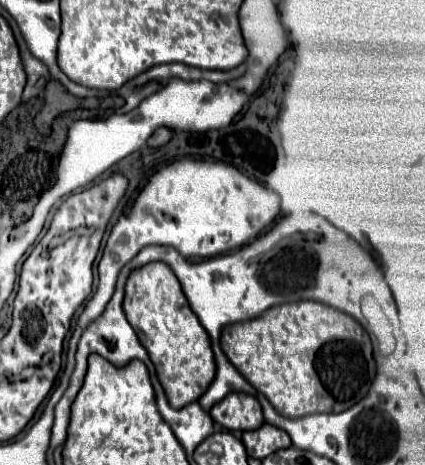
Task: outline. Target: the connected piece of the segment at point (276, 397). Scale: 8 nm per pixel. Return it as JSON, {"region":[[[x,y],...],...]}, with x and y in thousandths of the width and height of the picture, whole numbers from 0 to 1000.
{"region":[[[746,647],[647,656],[591,690],[544,695],[520,712],[520,746],[553,794],[609,841],[652,888],[713,897],[727,888],[802,888],[849,862],[882,811],[878,746],[859,708],[816,673]]]}

